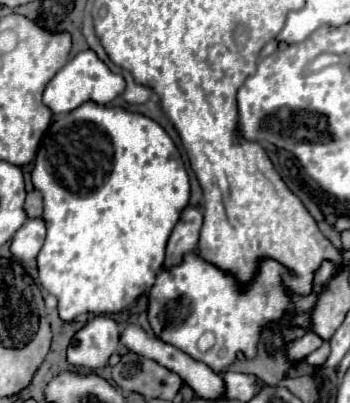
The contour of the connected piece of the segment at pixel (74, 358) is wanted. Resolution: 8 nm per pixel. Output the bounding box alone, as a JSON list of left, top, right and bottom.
[67,315,121,369]

